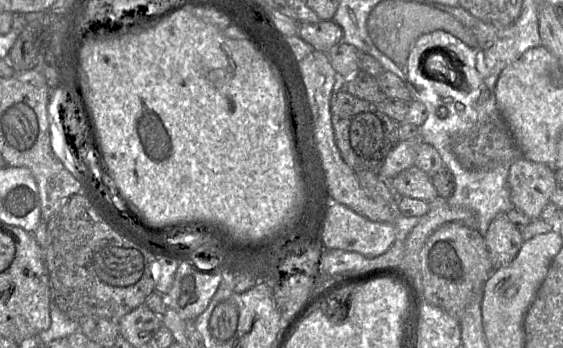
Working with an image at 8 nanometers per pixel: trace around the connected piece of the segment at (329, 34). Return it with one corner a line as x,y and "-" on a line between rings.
320,20
318,23
300,23
298,36
314,50
327,53
342,42
343,31
333,20

